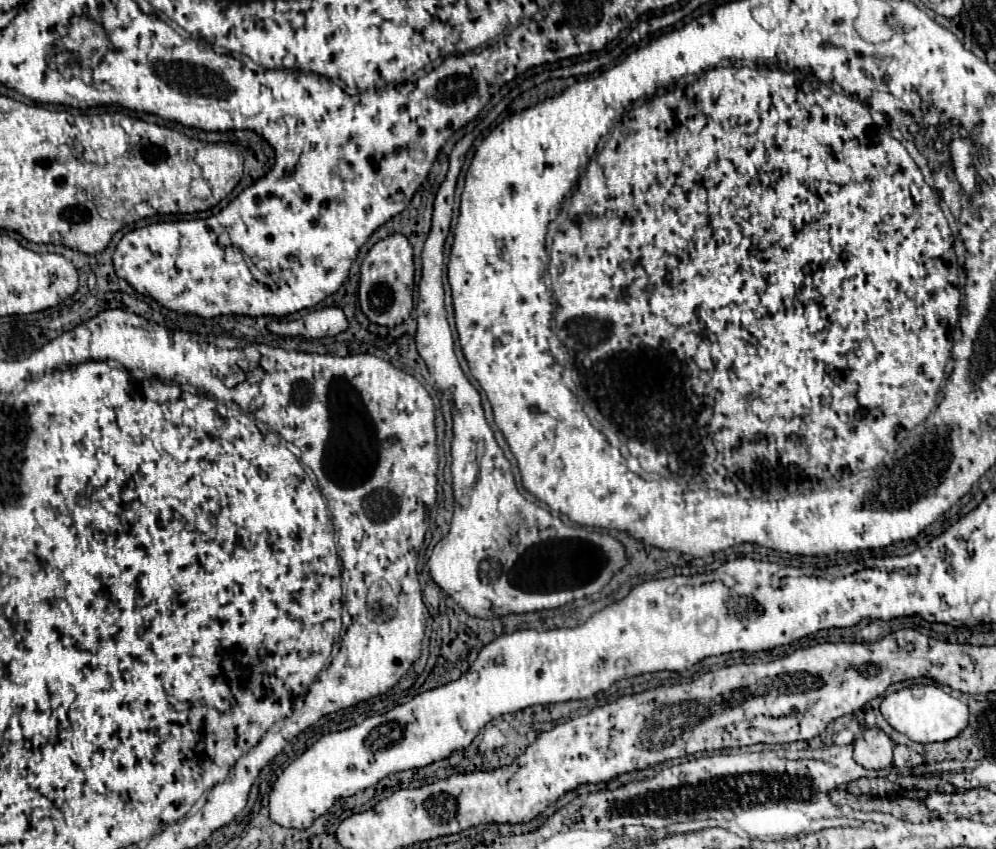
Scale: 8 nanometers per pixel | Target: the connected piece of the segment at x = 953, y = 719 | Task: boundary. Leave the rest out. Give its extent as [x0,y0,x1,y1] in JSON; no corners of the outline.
[881,685,969,743]

